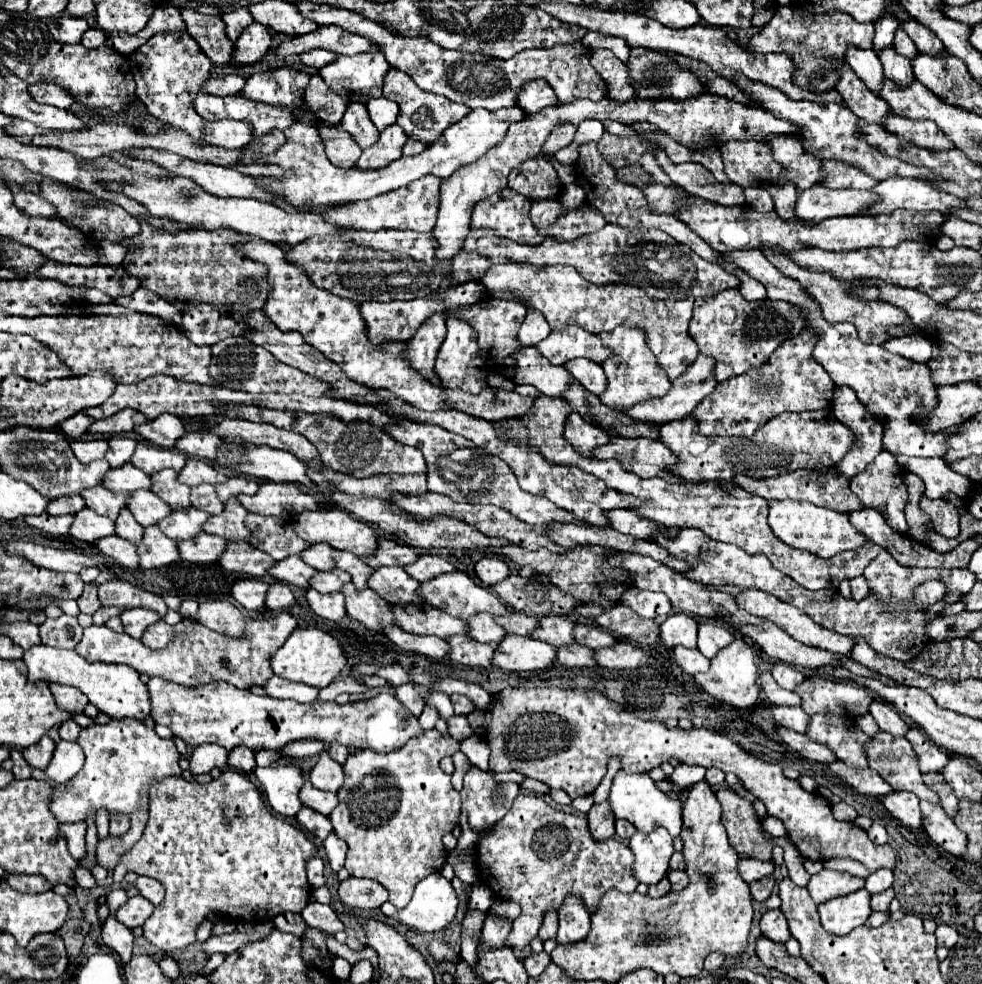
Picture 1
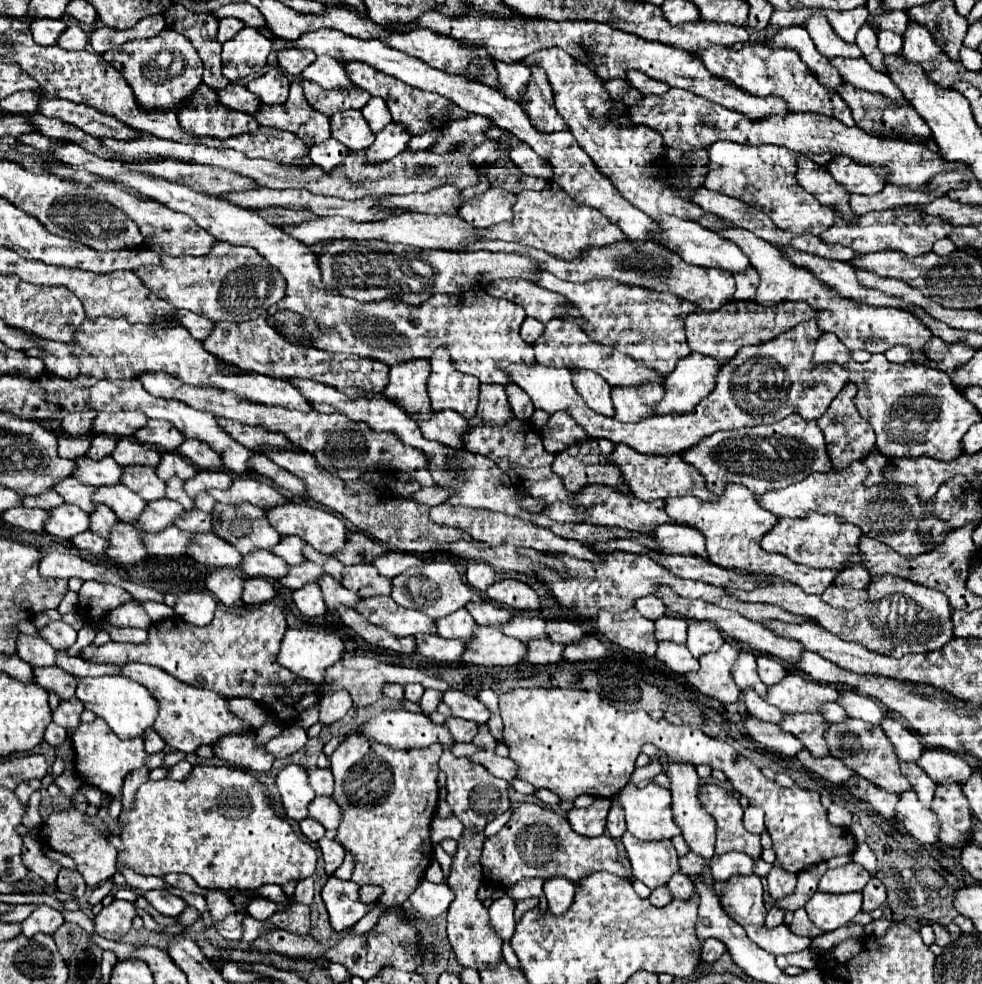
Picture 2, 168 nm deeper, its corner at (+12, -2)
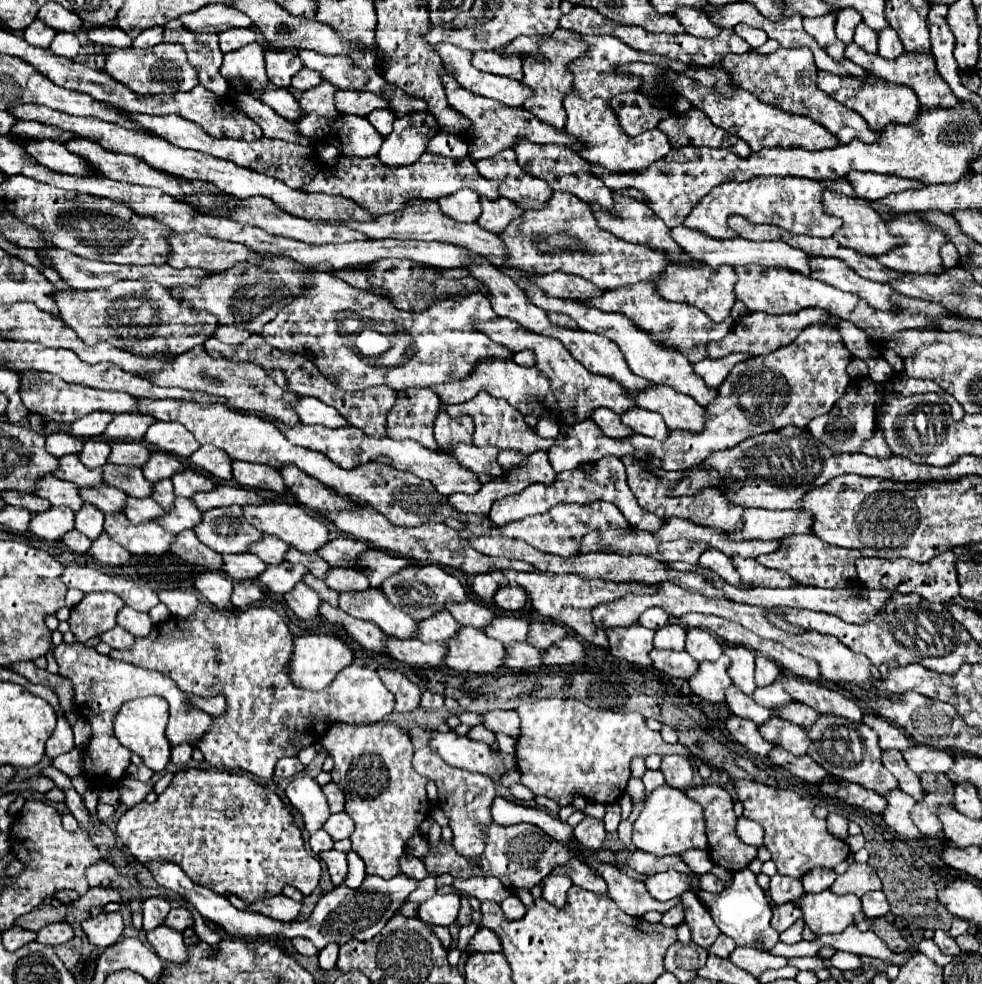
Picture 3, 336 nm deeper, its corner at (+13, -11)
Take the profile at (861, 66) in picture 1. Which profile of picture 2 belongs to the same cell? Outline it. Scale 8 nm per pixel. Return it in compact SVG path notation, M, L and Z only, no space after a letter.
M818 11L810 13L810 21L806 21L806 31L810 33L816 49L828 59L830 57L860 57L862 55L858 45L850 45L834 33L834 29L830 29L830 23Z

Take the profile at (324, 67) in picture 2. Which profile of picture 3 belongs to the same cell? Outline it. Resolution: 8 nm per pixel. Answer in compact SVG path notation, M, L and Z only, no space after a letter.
M305 68L305 70L301 70L301 74L297 74L297 78L293 78L291 86L299 88L299 90L311 90L311 88L319 86L321 82L323 82L323 76L317 74L317 70Z

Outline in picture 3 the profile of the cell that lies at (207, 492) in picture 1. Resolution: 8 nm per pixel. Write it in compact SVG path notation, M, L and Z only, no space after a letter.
M171 480L157 482L157 484L153 486L151 498L157 500L167 512L171 512L171 510L173 510L173 502L175 502L175 494L173 494L173 484L171 484Z

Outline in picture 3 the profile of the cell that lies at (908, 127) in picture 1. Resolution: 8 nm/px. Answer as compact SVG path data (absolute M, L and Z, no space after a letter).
M825 72L817 74L817 86L829 96L833 96L837 102L847 106L849 110L861 114L873 132L881 132L891 122L911 124L917 118L919 102L913 90L905 90L903 86L885 86L885 82L877 82L875 78L873 84L875 86L865 86L865 82L861 84L857 82L857 78L833 78L833 74L825 74Z

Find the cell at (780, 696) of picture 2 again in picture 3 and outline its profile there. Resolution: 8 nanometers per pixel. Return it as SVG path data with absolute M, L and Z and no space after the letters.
M777 680L777 682L773 682L773 684L765 686L765 688L757 688L757 690L753 692L753 700L755 700L757 704L761 704L763 708L769 708L769 710L779 710L779 708L783 708L785 704L795 702L795 700L791 700L791 696L785 692L781 680Z

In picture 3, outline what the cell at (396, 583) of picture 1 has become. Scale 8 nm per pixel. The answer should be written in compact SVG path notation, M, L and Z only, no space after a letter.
M333 568L329 570L329 578L325 580L329 588L339 594L345 592L365 592L369 590L369 580L355 568Z

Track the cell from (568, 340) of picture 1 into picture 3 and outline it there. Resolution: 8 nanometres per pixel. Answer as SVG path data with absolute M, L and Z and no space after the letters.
M651 384L645 390L625 390L627 398L639 408L659 412L667 424L667 428L689 428L701 430L703 426L703 408L689 398L673 390L667 384Z

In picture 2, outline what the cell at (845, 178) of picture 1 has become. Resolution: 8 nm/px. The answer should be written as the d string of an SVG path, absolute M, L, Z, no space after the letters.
M836 157L826 167L832 177L846 187L848 193L858 195L874 195L884 189L886 177L882 177L882 169L874 173L868 165L858 165L858 161L850 161L848 157Z

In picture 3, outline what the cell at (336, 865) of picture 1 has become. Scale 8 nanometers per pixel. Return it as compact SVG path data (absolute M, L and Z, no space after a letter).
M325 850L319 854L319 858L327 864L331 882L335 886L341 886L343 880L347 878L347 854L343 854L339 850Z

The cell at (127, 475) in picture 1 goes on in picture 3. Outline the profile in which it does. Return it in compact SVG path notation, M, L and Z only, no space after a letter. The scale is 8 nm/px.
M65 456L65 458L59 458L59 462L61 462L61 470L57 470L59 480L73 482L81 488L95 488L103 484L103 468L87 470L81 464L79 456Z

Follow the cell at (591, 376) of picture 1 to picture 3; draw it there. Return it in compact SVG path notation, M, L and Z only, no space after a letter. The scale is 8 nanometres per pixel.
M595 408L591 414L591 420L601 428L601 432L609 438L625 438L625 434L633 434L623 422L621 418L609 410L609 408Z

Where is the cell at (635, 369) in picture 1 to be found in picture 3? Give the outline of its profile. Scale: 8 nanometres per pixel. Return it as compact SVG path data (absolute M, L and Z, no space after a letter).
M629 408L621 414L621 420L623 424L627 424L633 432L637 434L643 434L643 436L651 436L651 438L665 438L665 434L669 432L661 414L657 412L651 412L651 410L645 410L645 408Z

